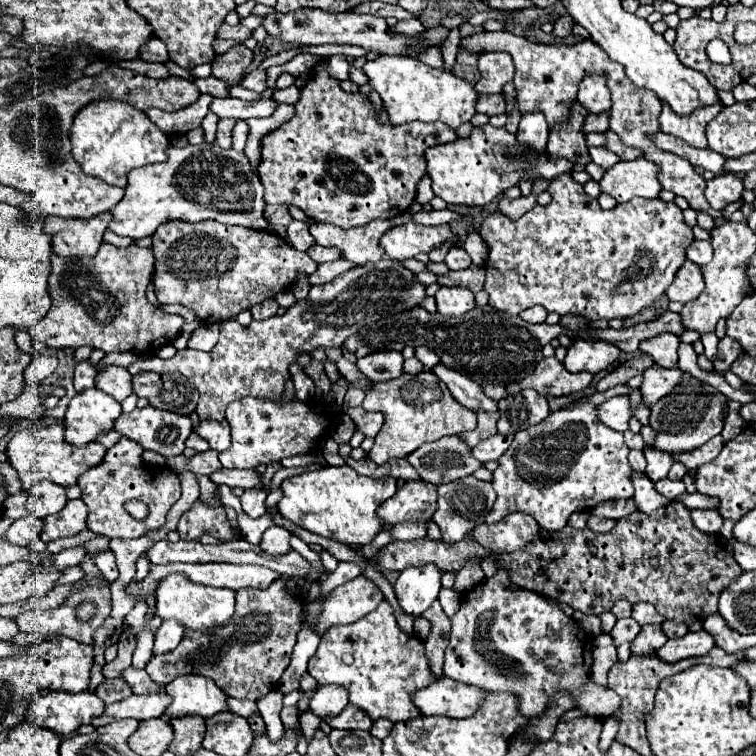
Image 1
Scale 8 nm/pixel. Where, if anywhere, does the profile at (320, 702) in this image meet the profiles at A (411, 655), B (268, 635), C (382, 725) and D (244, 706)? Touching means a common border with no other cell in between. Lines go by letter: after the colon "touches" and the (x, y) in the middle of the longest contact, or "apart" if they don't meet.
A: touches (339, 686)
B: apart
C: apart
D: apart

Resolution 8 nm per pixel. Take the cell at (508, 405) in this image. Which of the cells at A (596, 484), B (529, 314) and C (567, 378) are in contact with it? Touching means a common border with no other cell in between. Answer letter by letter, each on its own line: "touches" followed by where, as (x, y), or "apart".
A: touches (534, 424)
B: apart
C: touches (537, 391)

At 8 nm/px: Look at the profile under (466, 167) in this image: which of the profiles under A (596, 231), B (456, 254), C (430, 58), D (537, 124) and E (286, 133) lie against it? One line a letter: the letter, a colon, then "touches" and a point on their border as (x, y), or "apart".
A: touches (559, 175)
B: apart
C: apart
D: touches (527, 145)
E: touches (434, 146)

